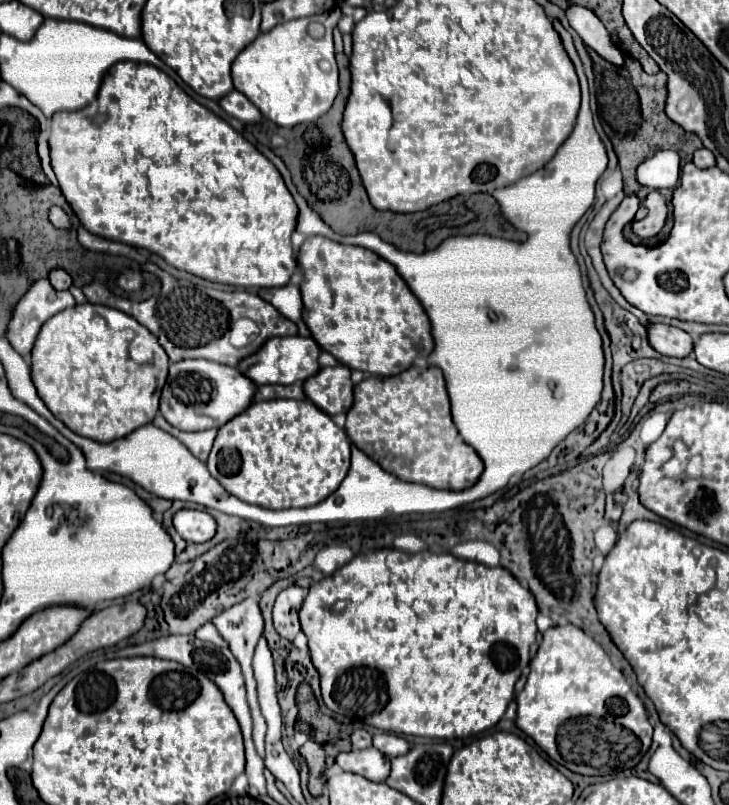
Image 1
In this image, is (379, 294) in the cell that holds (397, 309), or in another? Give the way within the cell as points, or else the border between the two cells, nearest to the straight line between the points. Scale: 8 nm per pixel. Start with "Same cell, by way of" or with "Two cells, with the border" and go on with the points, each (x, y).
Same cell, by way of (386, 304)

